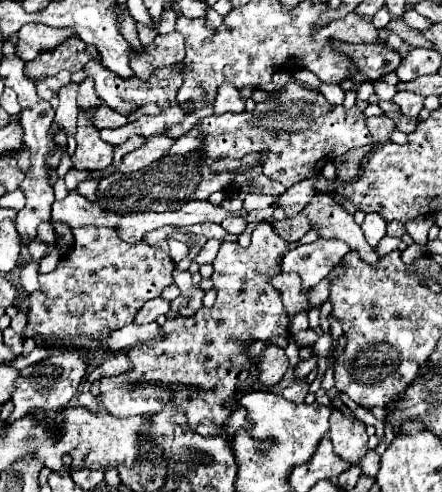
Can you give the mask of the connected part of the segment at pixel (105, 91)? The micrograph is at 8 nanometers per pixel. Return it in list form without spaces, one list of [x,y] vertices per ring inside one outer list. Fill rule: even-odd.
[[[89,60],[83,68],[83,72],[95,80],[95,92],[97,96],[107,104],[111,106],[113,110],[119,110],[119,114],[127,116],[129,112],[135,112],[137,108],[149,104],[149,102],[155,102],[159,108],[169,108],[169,106],[175,106],[177,100],[177,90],[181,88],[183,84],[183,74],[179,74],[179,62],[173,64],[173,66],[163,66],[163,68],[157,68],[149,80],[141,80],[137,76],[131,76],[131,78],[119,78],[115,72],[107,70],[99,60]]]

